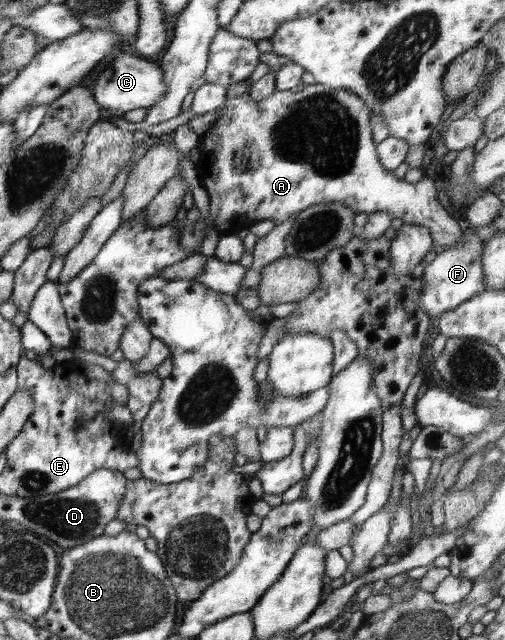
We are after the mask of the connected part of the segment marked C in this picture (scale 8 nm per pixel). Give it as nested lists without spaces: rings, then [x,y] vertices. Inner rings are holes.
[[[123,51],[116,53],[116,58],[110,62],[106,69],[102,70],[97,80],[89,83],[94,100],[101,108],[112,108],[126,113],[134,108],[150,108],[156,104],[167,91],[167,84],[164,82],[164,71],[156,60],[144,59],[143,57],[132,56]]]

